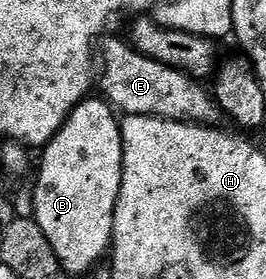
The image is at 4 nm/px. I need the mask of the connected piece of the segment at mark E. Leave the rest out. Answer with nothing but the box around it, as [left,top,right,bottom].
[98,35,222,127]

